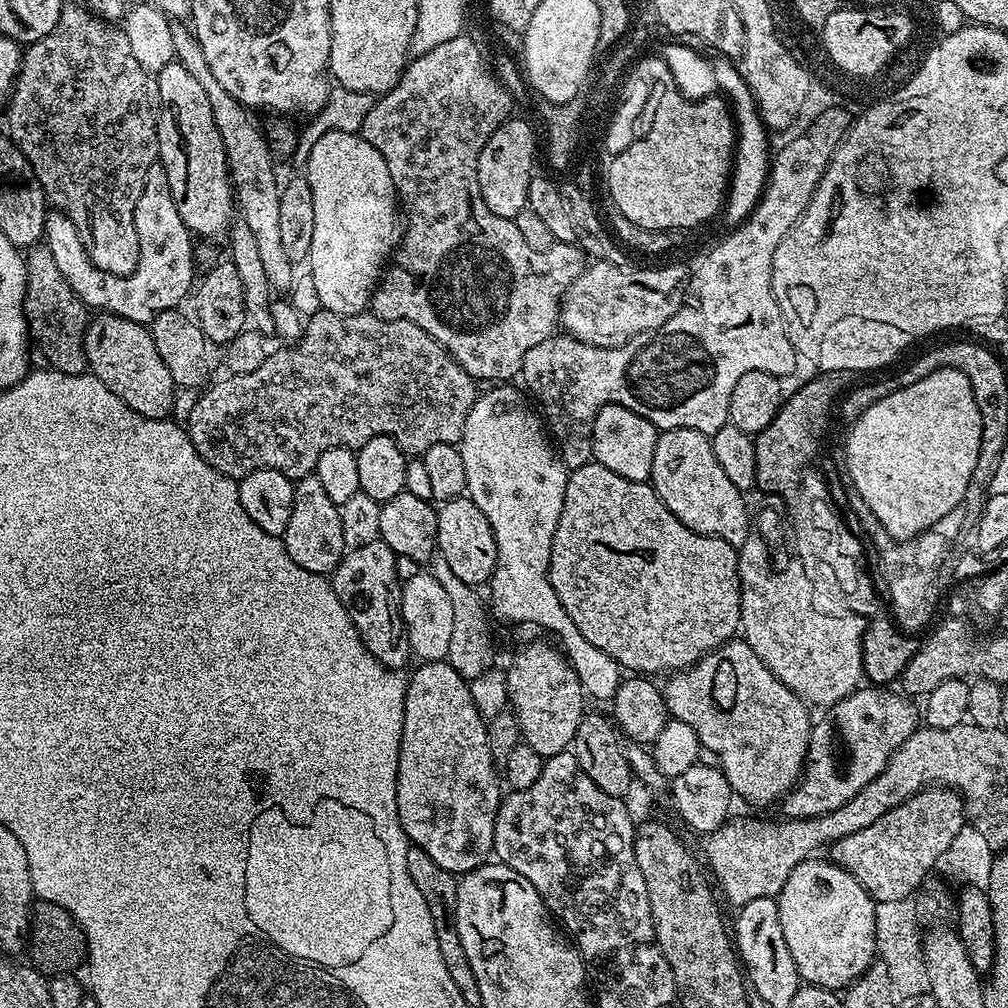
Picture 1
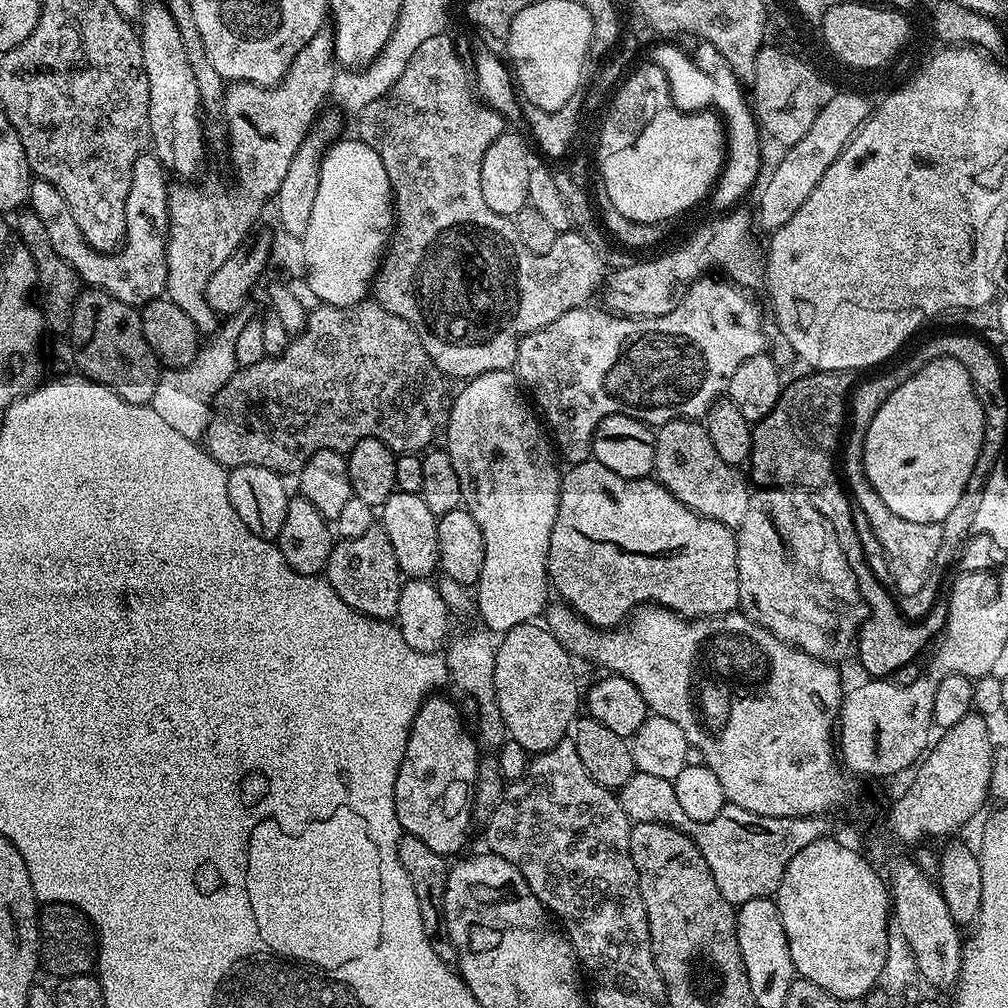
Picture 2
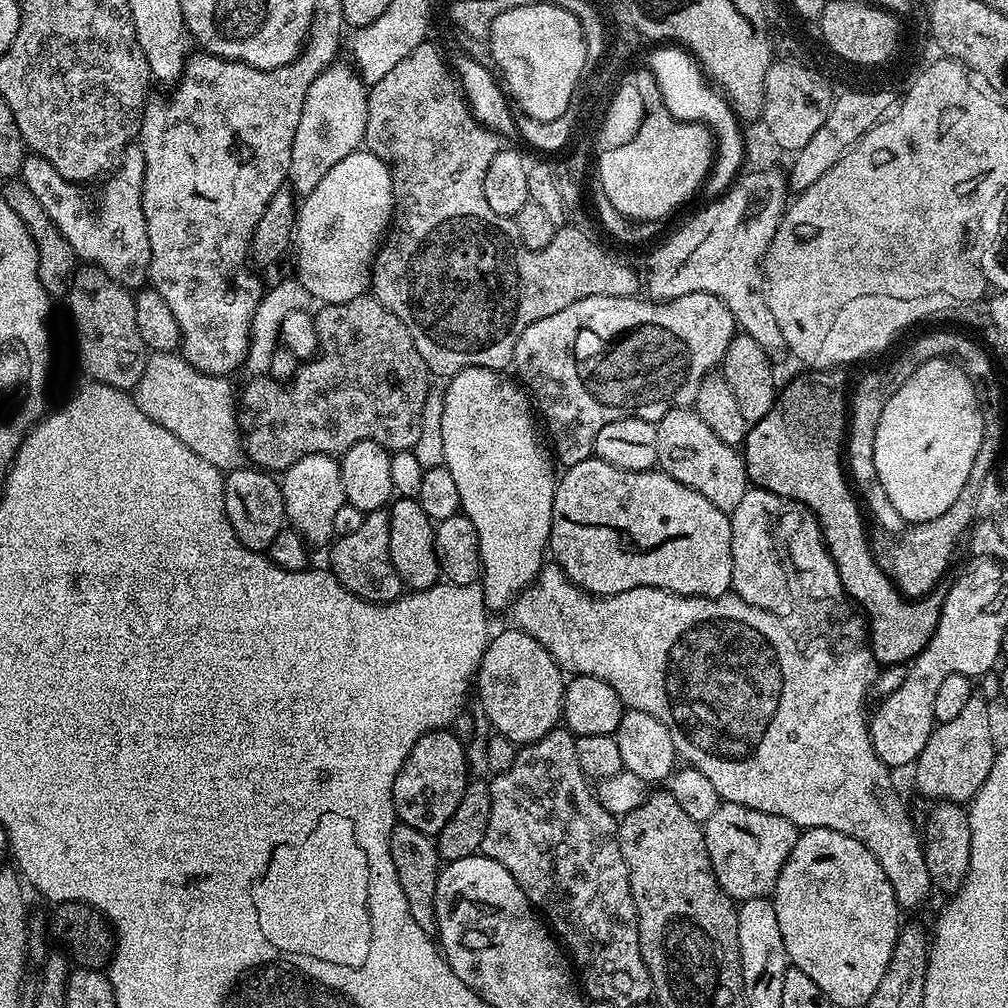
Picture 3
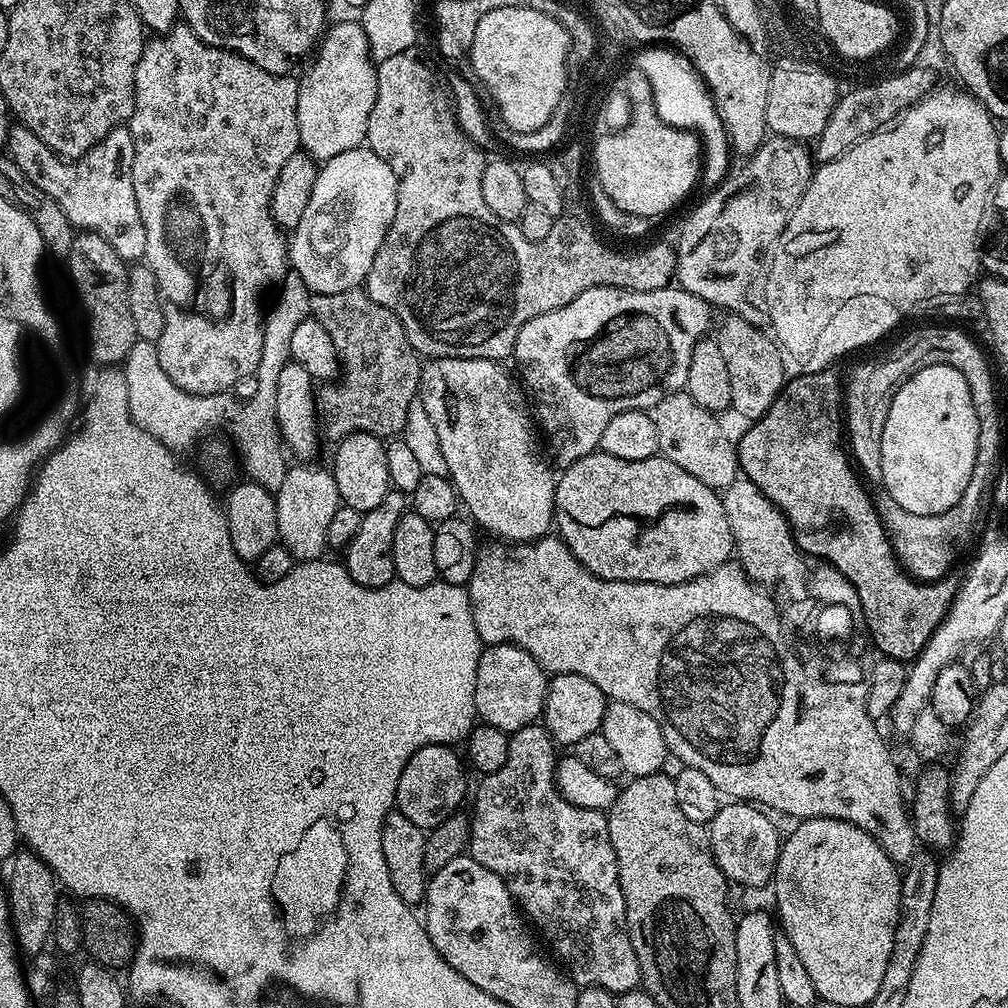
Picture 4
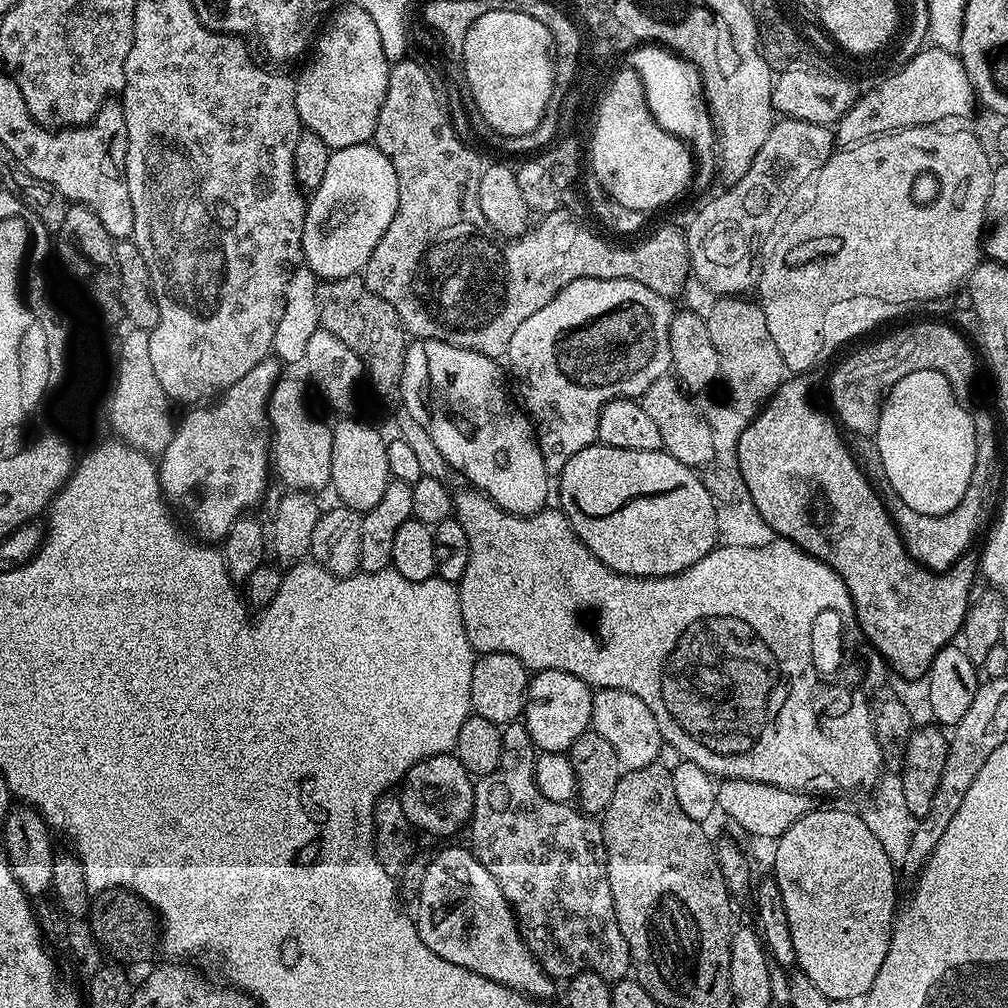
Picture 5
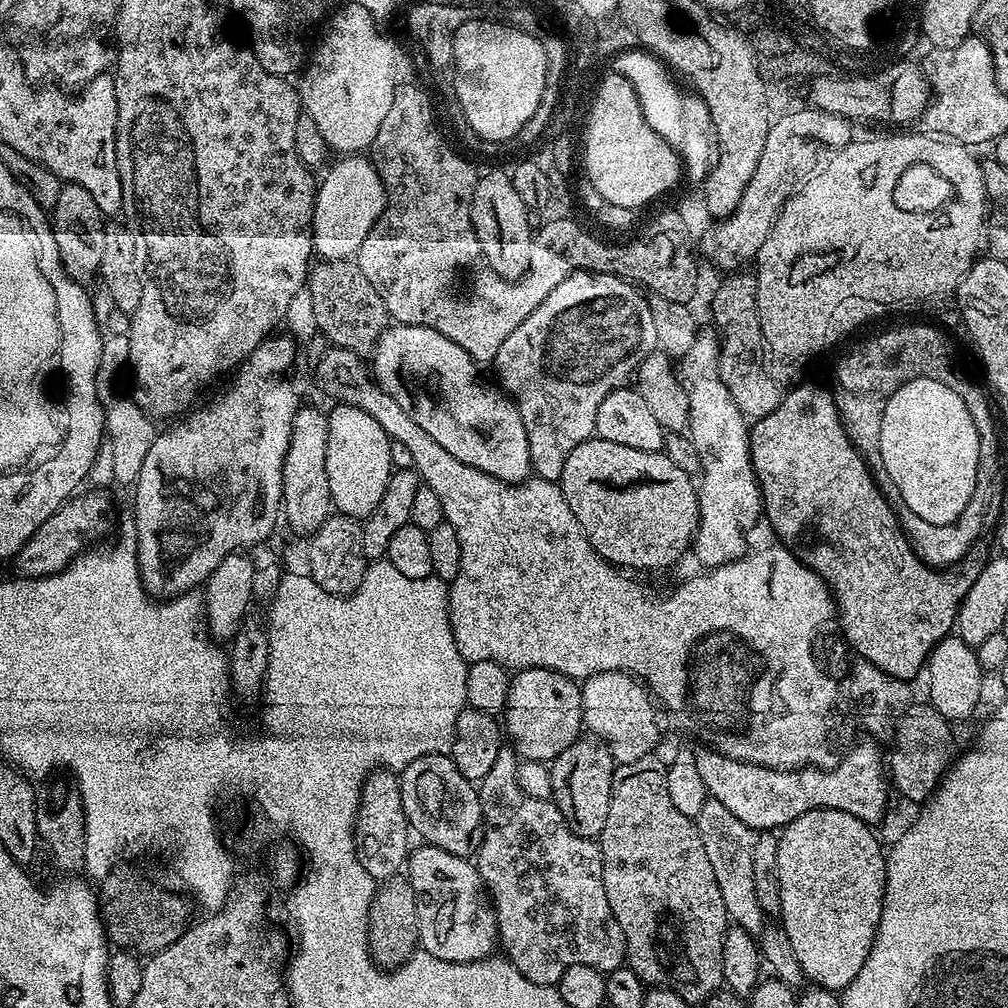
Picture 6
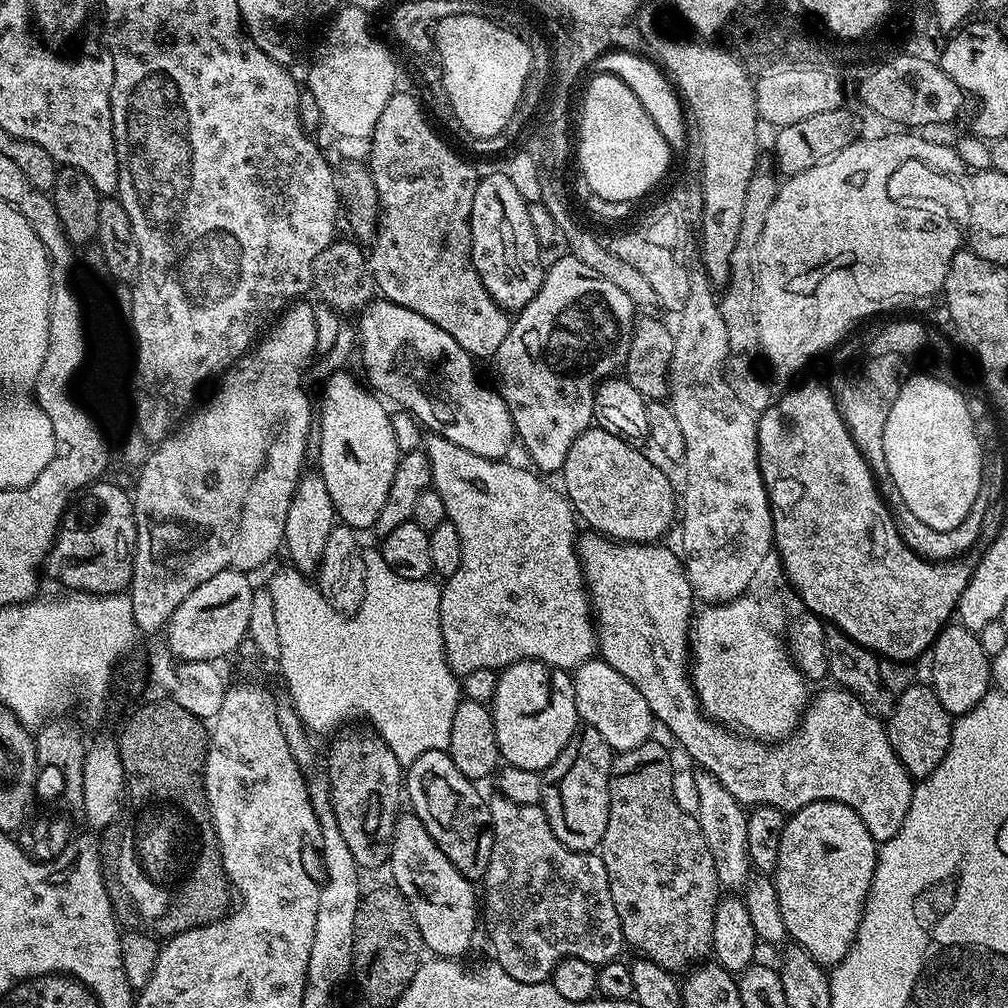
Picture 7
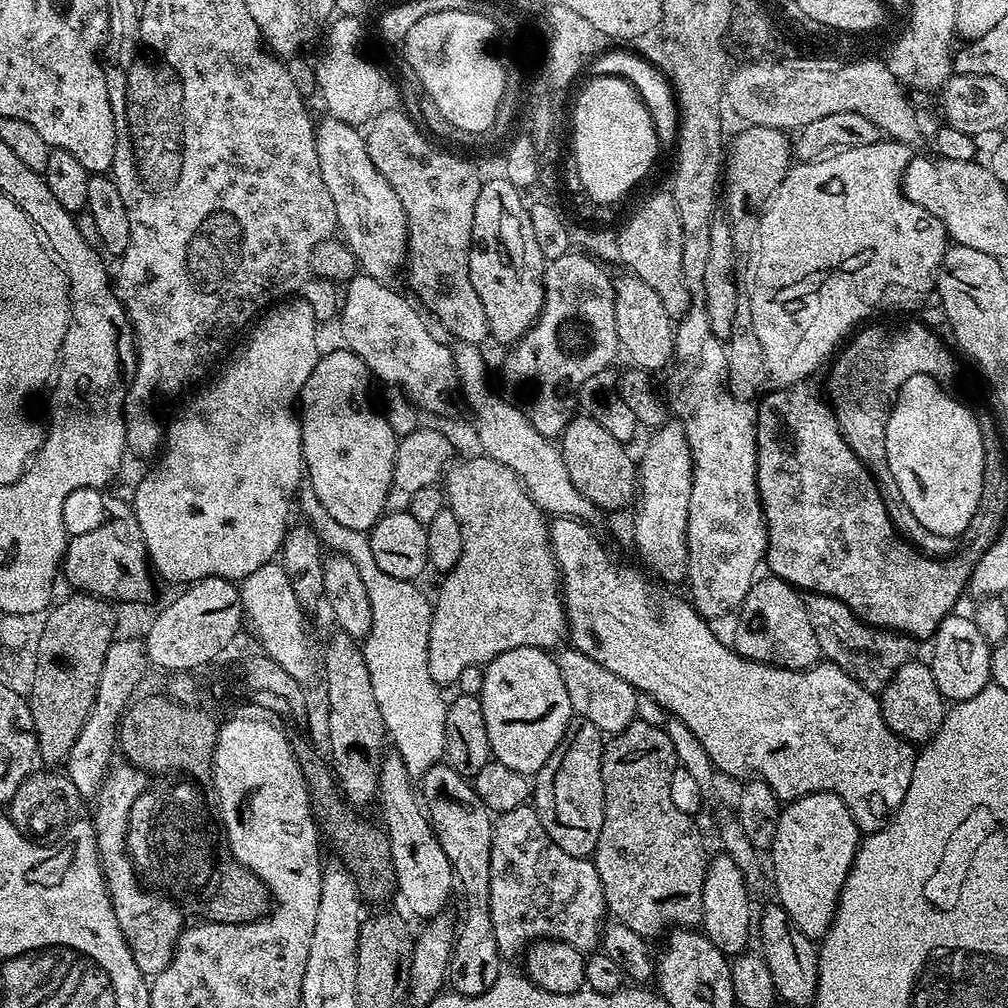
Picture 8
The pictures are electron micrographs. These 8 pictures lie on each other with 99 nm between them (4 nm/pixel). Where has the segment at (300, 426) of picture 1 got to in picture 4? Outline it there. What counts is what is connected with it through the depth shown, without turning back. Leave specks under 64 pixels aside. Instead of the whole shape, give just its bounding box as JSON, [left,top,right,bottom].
[311,288,422,442]

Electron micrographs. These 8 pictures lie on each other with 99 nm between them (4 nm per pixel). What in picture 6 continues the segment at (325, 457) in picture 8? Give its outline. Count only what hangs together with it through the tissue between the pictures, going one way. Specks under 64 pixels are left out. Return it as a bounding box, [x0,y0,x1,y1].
[326,403,393,521]

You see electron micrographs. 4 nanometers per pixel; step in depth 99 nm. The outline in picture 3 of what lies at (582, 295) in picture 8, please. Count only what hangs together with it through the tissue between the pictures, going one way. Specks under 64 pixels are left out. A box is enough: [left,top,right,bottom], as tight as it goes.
[512,292,737,468]

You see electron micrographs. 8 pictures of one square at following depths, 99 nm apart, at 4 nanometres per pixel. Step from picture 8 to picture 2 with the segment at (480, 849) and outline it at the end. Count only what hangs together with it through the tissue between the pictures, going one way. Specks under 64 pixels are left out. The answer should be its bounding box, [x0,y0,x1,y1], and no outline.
[394,694,479,858]

